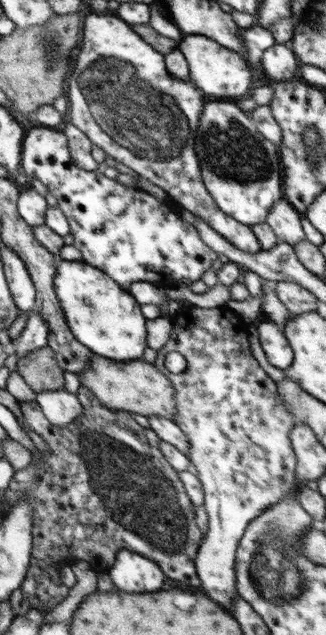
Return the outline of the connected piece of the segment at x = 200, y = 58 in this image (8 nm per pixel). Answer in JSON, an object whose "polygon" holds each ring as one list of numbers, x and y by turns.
{"polygon":[[200,34,186,35,179,42,179,50,189,62,188,77,198,89,207,96,219,96,220,100,240,100,245,98,253,88,253,76,251,66,236,54,236,51,221,46,212,38]]}

